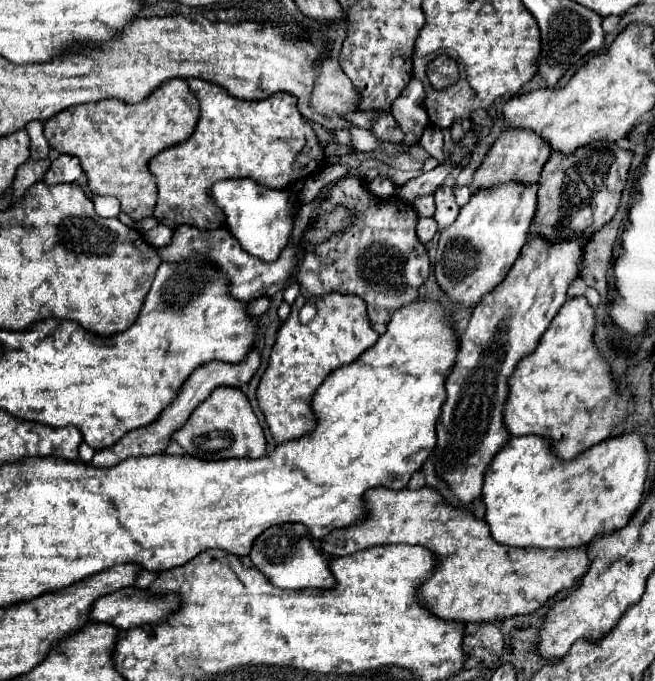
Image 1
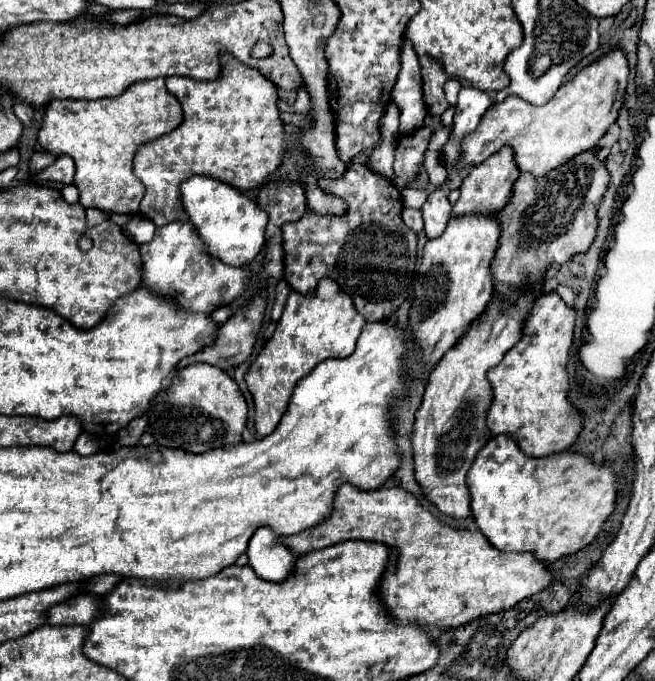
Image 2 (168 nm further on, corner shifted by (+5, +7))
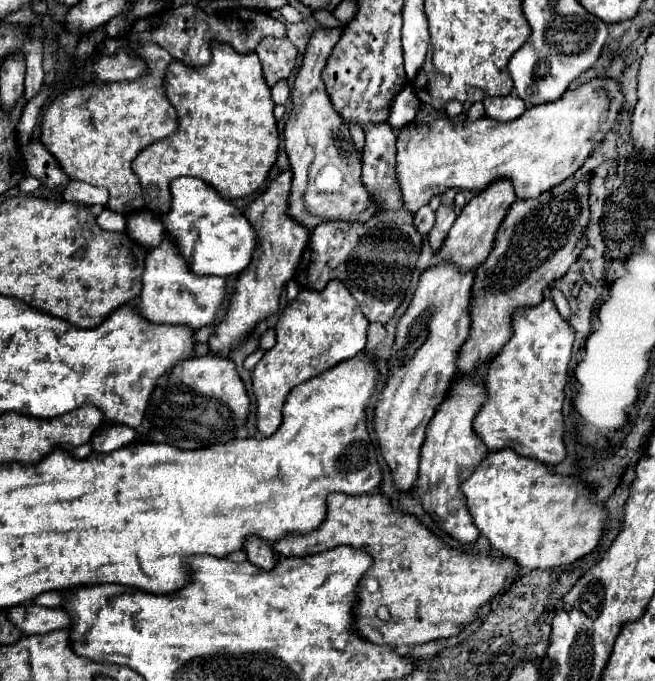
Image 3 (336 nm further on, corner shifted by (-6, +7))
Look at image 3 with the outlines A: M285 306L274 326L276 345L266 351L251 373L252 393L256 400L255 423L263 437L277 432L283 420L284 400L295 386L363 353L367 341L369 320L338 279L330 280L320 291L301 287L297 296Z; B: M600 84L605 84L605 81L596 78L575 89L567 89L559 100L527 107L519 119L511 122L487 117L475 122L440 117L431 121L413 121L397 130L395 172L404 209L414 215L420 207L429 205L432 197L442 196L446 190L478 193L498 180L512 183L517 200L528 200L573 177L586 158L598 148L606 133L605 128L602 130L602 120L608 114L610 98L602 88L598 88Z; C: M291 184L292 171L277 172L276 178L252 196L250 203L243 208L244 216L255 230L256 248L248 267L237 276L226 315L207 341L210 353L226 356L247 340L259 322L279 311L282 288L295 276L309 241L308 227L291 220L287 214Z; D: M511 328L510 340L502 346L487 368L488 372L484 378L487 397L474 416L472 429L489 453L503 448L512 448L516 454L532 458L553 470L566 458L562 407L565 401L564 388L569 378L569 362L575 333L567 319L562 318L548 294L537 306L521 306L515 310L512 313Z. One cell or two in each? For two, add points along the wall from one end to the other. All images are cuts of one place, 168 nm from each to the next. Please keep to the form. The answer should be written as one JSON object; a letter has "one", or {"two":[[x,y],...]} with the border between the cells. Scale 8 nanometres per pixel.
{"A":"one","B":"one","C":"one","D":"one"}

